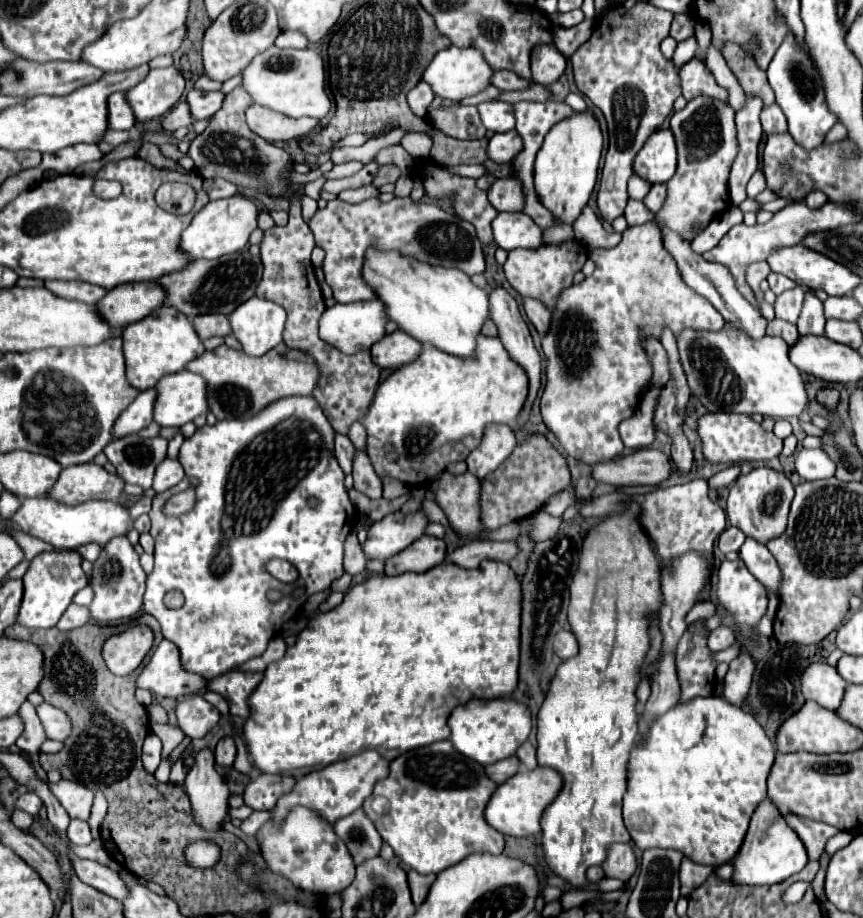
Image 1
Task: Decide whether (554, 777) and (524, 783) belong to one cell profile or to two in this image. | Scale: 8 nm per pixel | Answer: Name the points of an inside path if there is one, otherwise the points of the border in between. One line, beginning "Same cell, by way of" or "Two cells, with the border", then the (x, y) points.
Same cell, by way of (538, 775)

